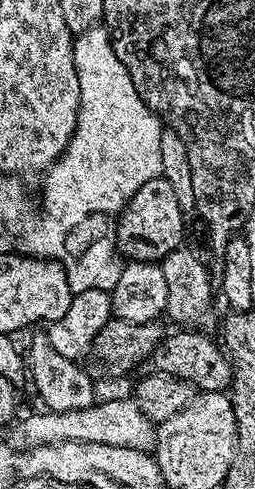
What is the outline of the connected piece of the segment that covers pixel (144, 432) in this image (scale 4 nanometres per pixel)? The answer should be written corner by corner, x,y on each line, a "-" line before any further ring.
132,397
113,398
110,402
98,401
83,410
75,412
40,412
30,418
22,417
22,443
30,447
41,443
58,443
63,441
94,441
95,444
119,445
122,448
133,448
152,451
155,446
155,423
140,410
139,404

